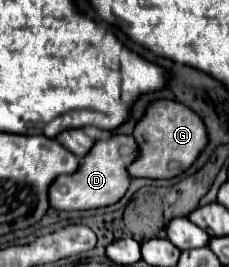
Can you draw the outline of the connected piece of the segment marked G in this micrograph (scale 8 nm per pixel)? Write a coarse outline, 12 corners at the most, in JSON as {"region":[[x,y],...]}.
{"region":[[158,99],[134,125],[130,177],[186,171],[208,137],[186,105]]}

